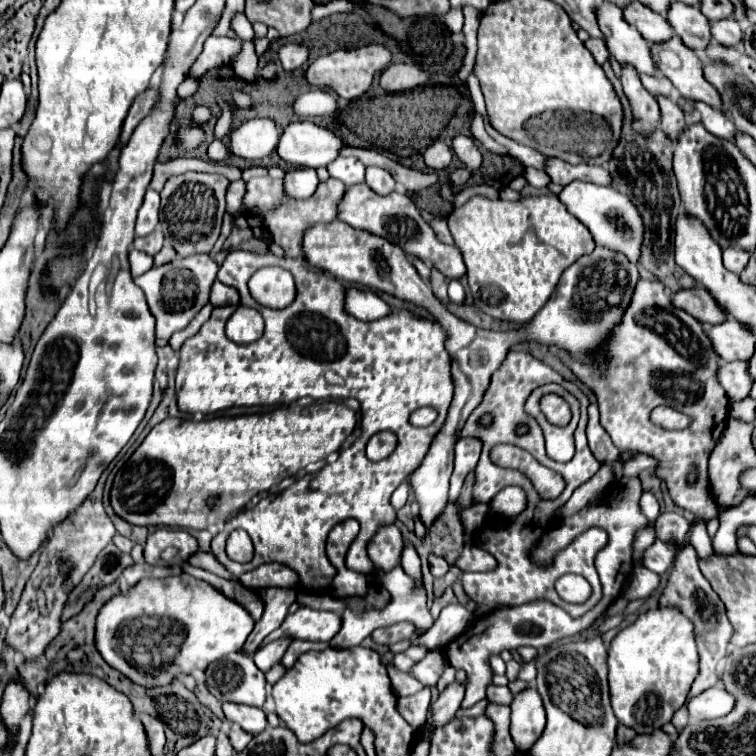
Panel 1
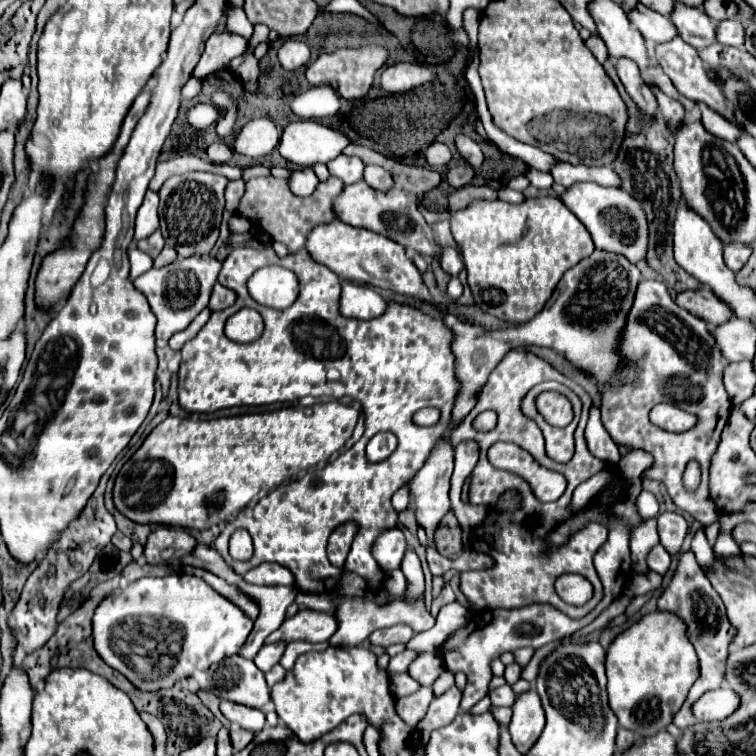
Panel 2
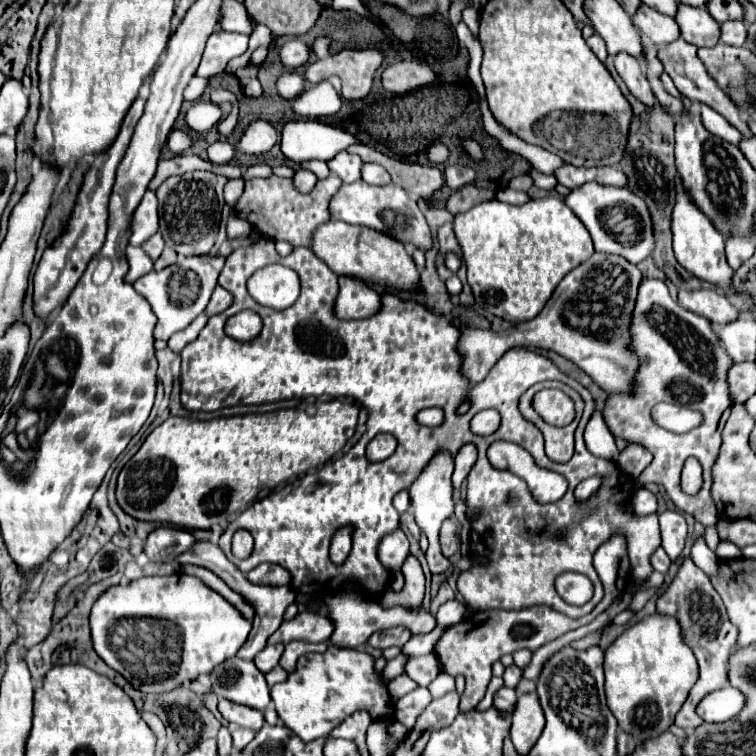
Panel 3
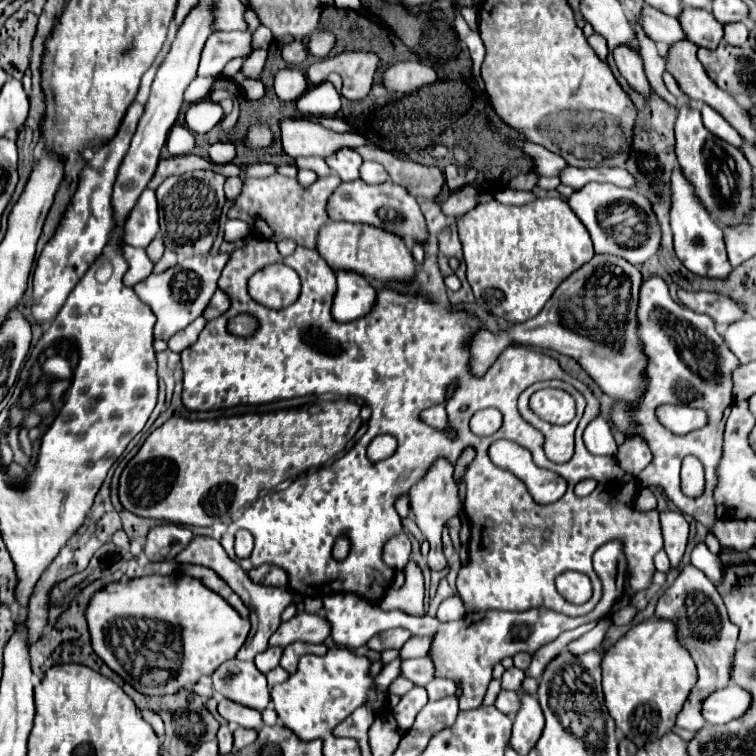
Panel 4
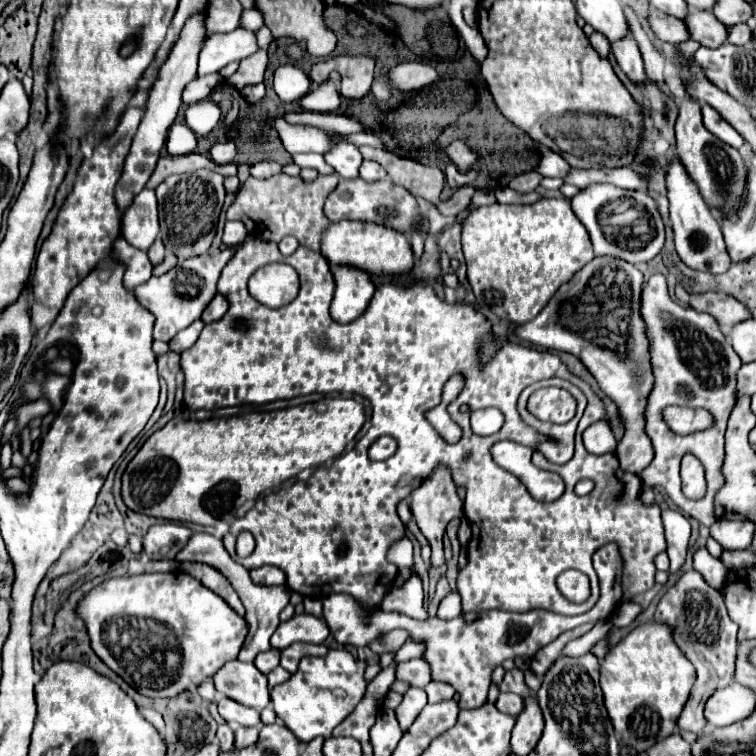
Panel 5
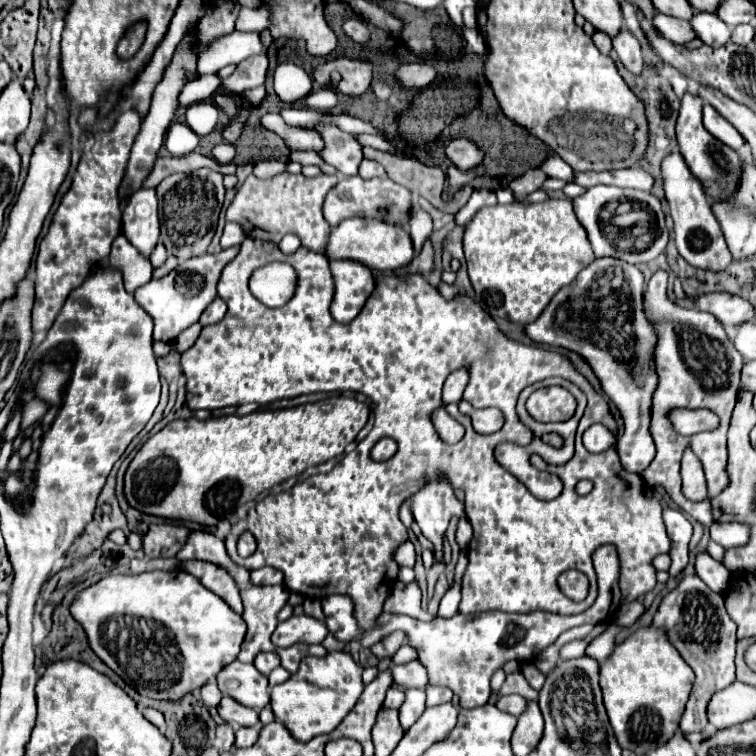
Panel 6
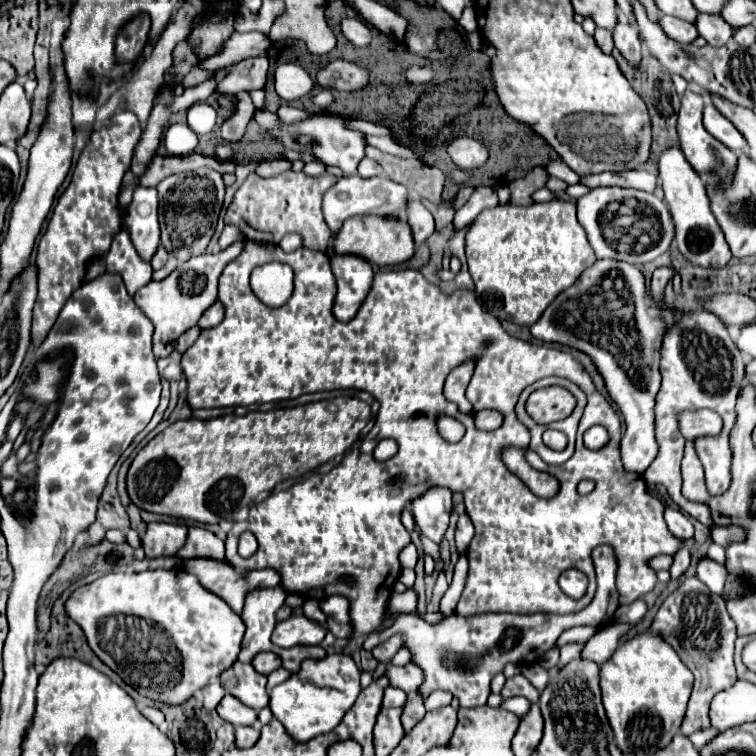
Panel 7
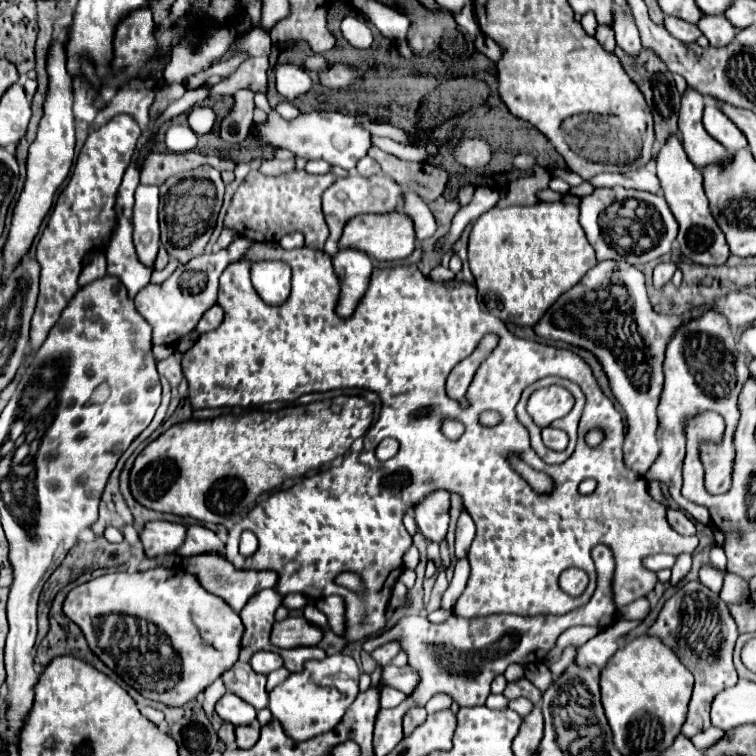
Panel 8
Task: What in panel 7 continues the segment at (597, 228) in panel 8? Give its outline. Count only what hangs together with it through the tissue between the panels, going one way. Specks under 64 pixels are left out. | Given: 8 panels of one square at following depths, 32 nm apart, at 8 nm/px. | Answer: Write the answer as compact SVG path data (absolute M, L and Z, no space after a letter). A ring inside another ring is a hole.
M596 187L576 200L578 222L588 234L596 258L616 258L630 264L646 264L668 252L674 238L674 226L666 204L648 192L622 188Z

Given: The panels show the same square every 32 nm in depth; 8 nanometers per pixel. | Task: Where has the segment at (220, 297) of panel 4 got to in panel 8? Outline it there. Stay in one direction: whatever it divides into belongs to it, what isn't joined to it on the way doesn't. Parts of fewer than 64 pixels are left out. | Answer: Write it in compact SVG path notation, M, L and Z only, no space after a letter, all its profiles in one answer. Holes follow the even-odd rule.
M214 304L208 312L204 312L204 316L200 318L200 322L198 322L198 326L196 326L196 328L198 328L198 332L200 332L200 334L210 332L210 330L214 330L214 328L218 328L218 326L220 326L222 318L224 318L224 312L222 312L220 304Z

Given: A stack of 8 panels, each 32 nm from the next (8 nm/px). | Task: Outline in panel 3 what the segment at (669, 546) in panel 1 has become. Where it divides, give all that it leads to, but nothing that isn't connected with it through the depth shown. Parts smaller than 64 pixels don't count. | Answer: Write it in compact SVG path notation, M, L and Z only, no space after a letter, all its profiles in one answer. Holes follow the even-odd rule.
M662 546L652 554L652 568L658 570L658 572L662 572L662 574L666 574L666 570L670 568L670 558L668 558L668 554L664 552Z

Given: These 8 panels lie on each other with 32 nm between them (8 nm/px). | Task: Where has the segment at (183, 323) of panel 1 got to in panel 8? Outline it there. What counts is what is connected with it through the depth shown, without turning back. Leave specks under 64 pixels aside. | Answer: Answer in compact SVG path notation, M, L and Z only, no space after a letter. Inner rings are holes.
M238 238L228 248L220 250L216 254L200 254L200 256L192 258L190 262L178 266L166 282L148 284L146 288L142 288L136 294L134 304L136 304L138 312L154 328L154 334L152 334L154 344L176 344L180 340L180 336L184 336L196 328L202 314L210 306L216 304L216 290L218 290L220 274L224 272L224 268L228 264L232 264L234 260L240 260L242 254L246 254L246 250L250 248L250 244L252 244L252 240Z

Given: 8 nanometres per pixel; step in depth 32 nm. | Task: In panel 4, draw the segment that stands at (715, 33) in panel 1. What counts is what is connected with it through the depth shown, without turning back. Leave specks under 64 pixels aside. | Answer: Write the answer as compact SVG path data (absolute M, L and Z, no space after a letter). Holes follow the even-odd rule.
M742 22L724 24L724 42L732 46L742 46L748 40L748 28Z

